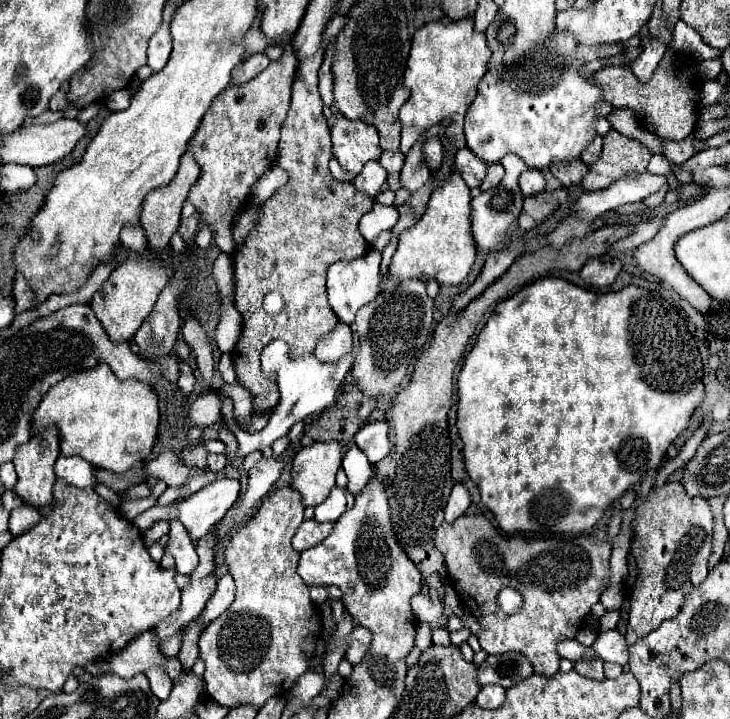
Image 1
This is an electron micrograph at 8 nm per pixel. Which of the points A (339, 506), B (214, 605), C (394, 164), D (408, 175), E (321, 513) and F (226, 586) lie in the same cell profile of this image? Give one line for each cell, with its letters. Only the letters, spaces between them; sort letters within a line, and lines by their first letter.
A E
B F
C
D

